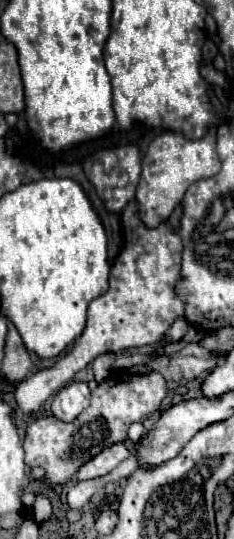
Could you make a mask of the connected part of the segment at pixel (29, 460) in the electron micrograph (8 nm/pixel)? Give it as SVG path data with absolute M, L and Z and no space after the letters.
M114 372L110 378L98 384L92 392L90 406L72 422L60 422L54 416L36 418L28 424L24 438L26 464L30 468L44 468L46 480L52 484L66 484L76 476L76 470L100 454L100 450L126 440L128 426L140 422L142 418L160 410L164 398L168 396L168 384L158 372L150 374L130 374Z

